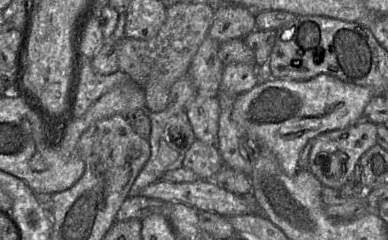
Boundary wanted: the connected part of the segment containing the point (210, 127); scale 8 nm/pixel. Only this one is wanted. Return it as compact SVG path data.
M195 95L185 109L195 138L217 147L220 106L217 98Z

